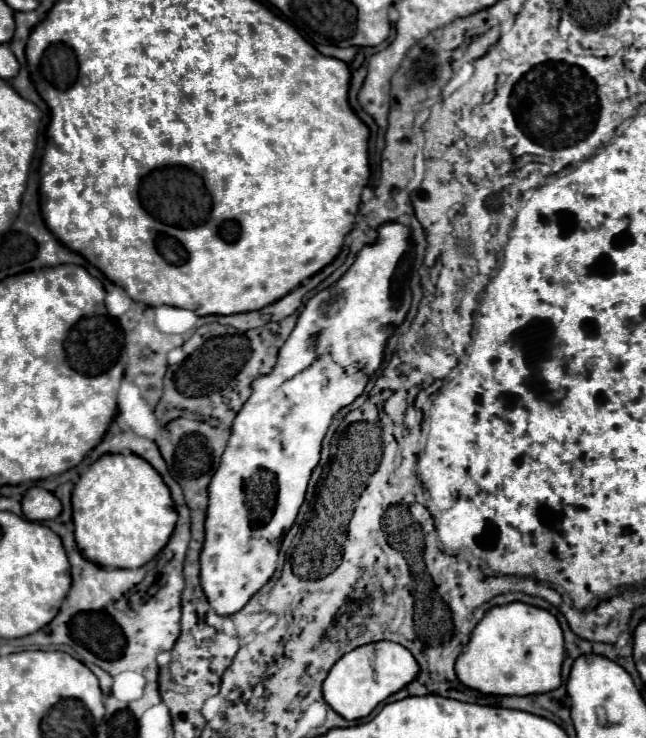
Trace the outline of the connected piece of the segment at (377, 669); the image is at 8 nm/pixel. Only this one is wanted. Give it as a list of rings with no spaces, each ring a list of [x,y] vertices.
[[[378,641],[370,645],[362,645],[340,657],[334,667],[330,669],[322,691],[326,703],[344,719],[354,721],[368,717],[378,703],[388,699],[392,693],[400,691],[408,683],[412,683],[420,673],[420,667],[414,659],[414,655],[392,641]]]

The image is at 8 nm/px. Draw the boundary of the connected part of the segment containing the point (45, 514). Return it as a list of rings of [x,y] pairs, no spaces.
[[[30,487],[22,499],[22,511],[30,521],[48,521],[60,515],[62,503],[54,497],[54,493],[42,487]]]

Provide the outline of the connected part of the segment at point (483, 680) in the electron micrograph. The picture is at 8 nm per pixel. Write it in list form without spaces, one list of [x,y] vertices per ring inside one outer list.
[[[516,601],[494,607],[484,615],[484,619],[472,631],[470,643],[466,645],[464,653],[456,661],[456,675],[466,687],[472,687],[486,695],[540,695],[560,687],[562,661],[564,661],[564,639],[556,617],[544,609]]]

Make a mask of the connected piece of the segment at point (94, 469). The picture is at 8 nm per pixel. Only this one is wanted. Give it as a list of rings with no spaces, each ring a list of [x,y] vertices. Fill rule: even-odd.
[[[102,455],[78,479],[72,493],[76,543],[86,559],[102,567],[136,569],[154,559],[168,543],[178,513],[168,485],[142,457]]]

